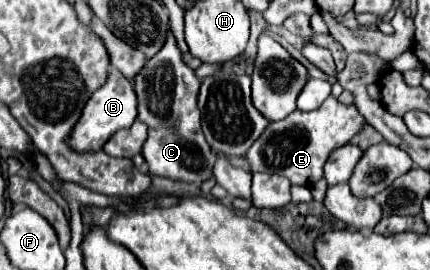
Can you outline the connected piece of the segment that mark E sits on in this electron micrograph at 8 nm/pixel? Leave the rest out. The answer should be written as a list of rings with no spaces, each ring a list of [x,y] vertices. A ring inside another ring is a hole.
[[[329,96],[317,110],[295,110],[287,118],[271,122],[243,158],[247,160],[251,172],[279,174],[289,178],[291,184],[313,186],[319,178],[323,178],[323,164],[327,162],[327,156],[335,148],[347,144],[363,128],[363,124],[365,120],[359,116],[359,112],[355,112],[353,104],[343,106]]]

